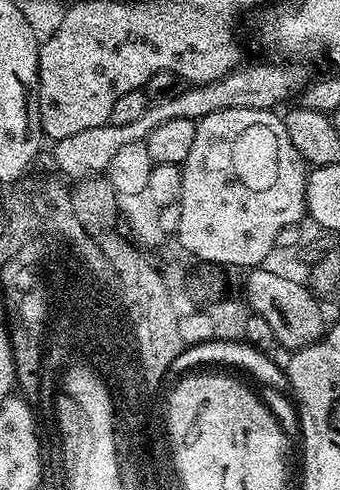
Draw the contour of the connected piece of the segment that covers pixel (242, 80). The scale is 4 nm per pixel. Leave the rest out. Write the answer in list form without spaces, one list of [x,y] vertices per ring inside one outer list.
[[[255,64],[253,66],[242,65],[233,72],[227,74],[221,80],[216,82],[206,82],[204,86],[188,85],[185,92],[181,92],[181,96],[177,96],[174,100],[161,100],[160,102],[151,102],[145,112],[141,112],[138,120],[133,120],[130,124],[121,124],[120,126],[105,125],[97,128],[85,128],[85,132],[77,132],[73,136],[65,136],[58,139],[54,143],[55,152],[53,159],[55,169],[64,179],[67,180],[84,180],[102,175],[109,168],[109,160],[113,160],[113,156],[121,148],[125,148],[125,144],[133,144],[134,142],[142,142],[149,136],[149,132],[153,132],[153,128],[158,128],[160,124],[165,124],[165,120],[196,120],[209,116],[213,112],[221,112],[225,108],[257,108],[258,110],[274,109],[277,103],[285,101],[291,94],[298,95],[300,91],[309,82],[309,76],[297,67],[297,64],[291,64],[289,68],[282,68],[279,64]]]

